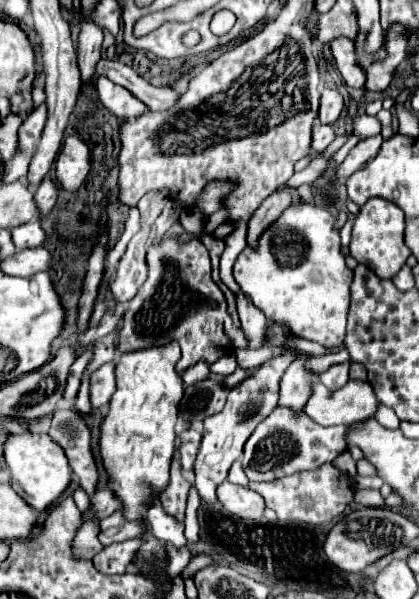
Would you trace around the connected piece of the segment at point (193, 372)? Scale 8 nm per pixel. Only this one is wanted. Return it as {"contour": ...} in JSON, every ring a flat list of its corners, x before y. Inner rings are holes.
{"contour":[[198,362,194,366,186,369,182,374,182,380,185,387,188,387,200,379,206,379,209,377,209,366,205,362]]}

